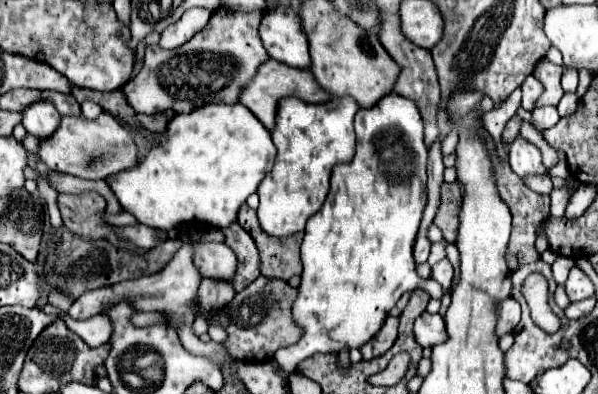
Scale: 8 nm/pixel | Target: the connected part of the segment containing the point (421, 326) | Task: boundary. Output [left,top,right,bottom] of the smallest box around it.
[414,313,448,347]

